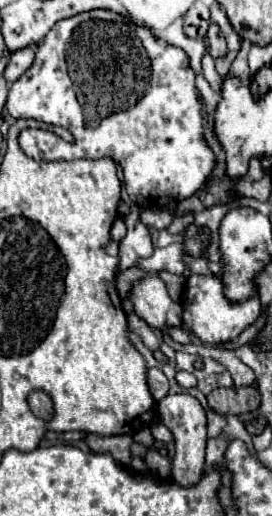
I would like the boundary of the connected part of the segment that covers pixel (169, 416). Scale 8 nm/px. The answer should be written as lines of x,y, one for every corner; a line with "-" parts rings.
169,393
157,403
157,413
161,423
167,429
171,429
175,439
175,457
173,457
173,469
171,469
173,481
183,487
195,485
201,479
201,473
205,467
205,443
207,443
207,417
201,403
189,393
183,393
183,395

